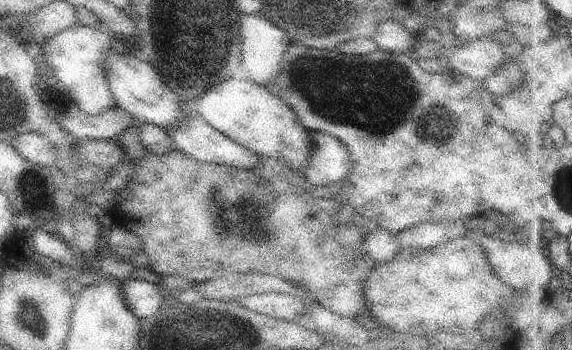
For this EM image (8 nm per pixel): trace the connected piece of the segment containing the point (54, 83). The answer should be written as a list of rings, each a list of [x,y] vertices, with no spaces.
[[[32,41],[32,43],[26,45],[26,51],[28,51],[28,55],[34,59],[34,63],[38,66],[38,83],[36,83],[36,89],[38,89],[38,95],[42,97],[42,101],[44,101],[47,114],[50,115],[54,121],[57,121],[58,125],[64,127],[68,133],[71,133],[74,139],[82,141],[88,139],[112,139],[112,141],[116,140],[120,142],[120,135],[122,135],[128,127],[140,125],[140,122],[136,118],[116,105],[104,113],[95,116],[84,113],[84,111],[77,106],[77,103],[73,101],[73,97],[65,85],[62,85],[62,83],[58,81],[53,70],[46,63],[44,53],[42,53],[42,46],[36,43],[36,41]]]

